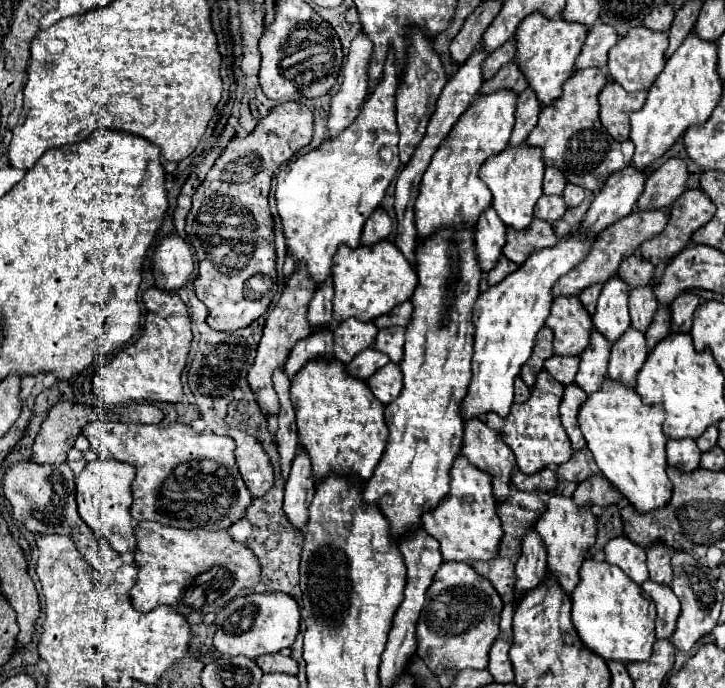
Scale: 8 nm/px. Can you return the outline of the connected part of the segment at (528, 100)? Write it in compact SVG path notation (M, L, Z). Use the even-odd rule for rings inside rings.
M523 91L517 97L517 109L515 109L515 127L509 139L511 147L519 147L525 143L527 135L531 133L531 129L537 125L537 115L541 111L541 105L537 103L537 97L533 95L533 91Z

